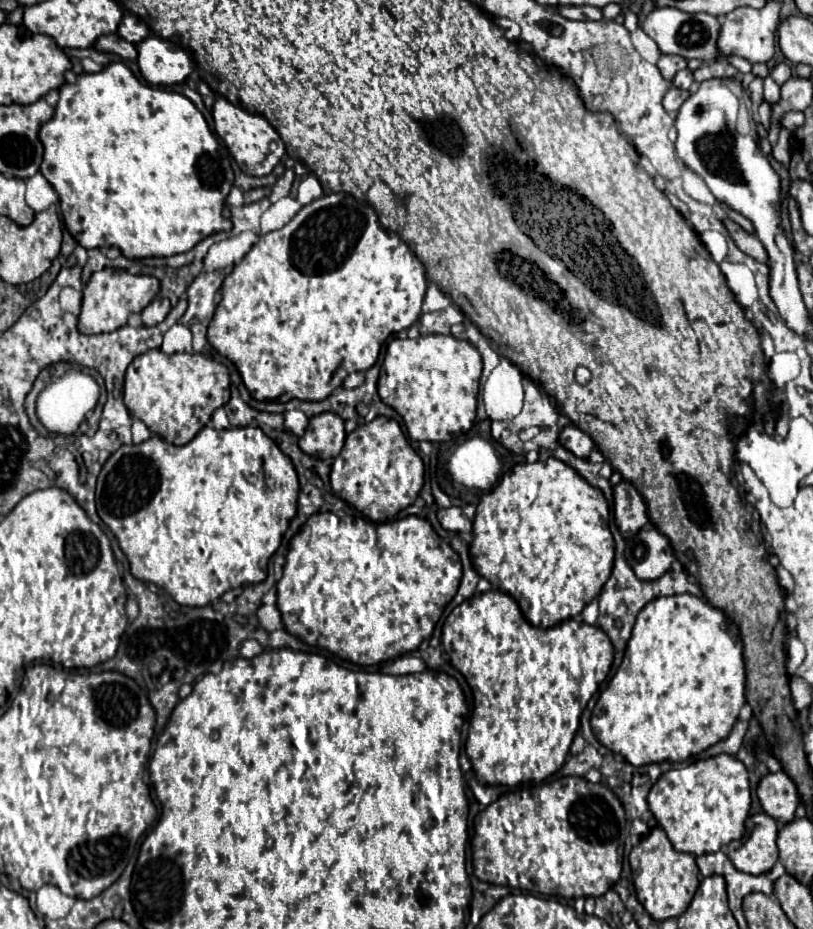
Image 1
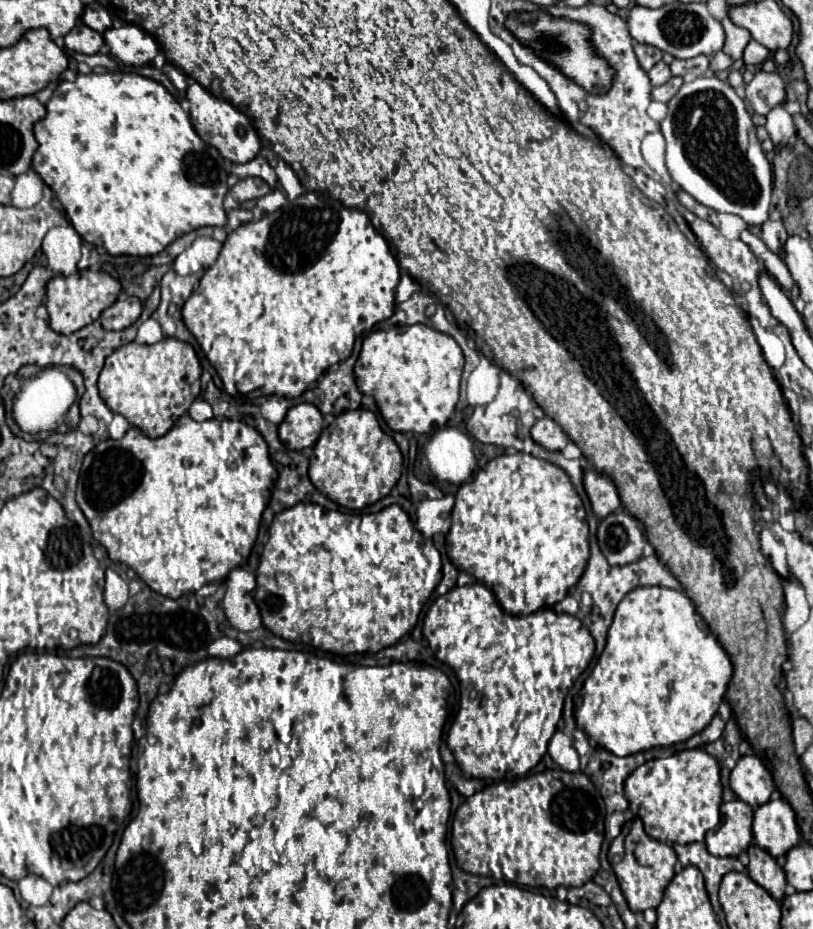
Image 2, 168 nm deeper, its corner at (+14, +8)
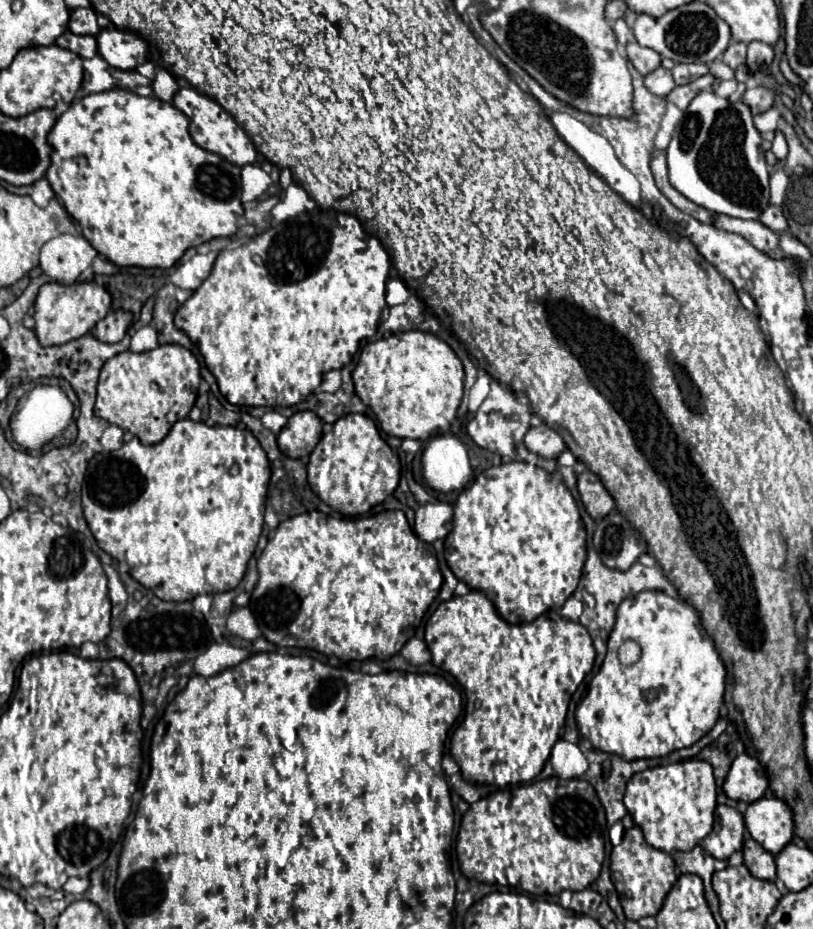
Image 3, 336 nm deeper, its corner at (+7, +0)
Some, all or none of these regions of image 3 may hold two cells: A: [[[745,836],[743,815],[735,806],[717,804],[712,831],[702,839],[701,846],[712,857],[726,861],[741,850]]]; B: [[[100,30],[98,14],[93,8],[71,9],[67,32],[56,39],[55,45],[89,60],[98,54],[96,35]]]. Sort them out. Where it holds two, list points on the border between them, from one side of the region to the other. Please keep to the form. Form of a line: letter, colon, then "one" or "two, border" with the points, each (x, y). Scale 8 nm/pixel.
A: one
B: two, border (67, 31), (81, 34), (95, 36)

